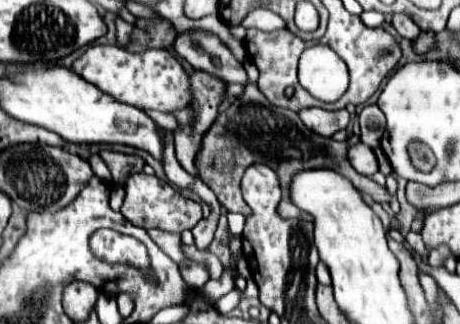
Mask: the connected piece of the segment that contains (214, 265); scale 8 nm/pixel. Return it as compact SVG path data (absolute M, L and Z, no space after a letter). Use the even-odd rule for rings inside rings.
M191 247L191 251L189 251L187 257L189 259L195 259L195 261L203 261L207 265L207 271L209 271L209 277L211 279L215 279L215 277L219 277L219 273L223 273L221 261L211 251L201 251L197 247Z

